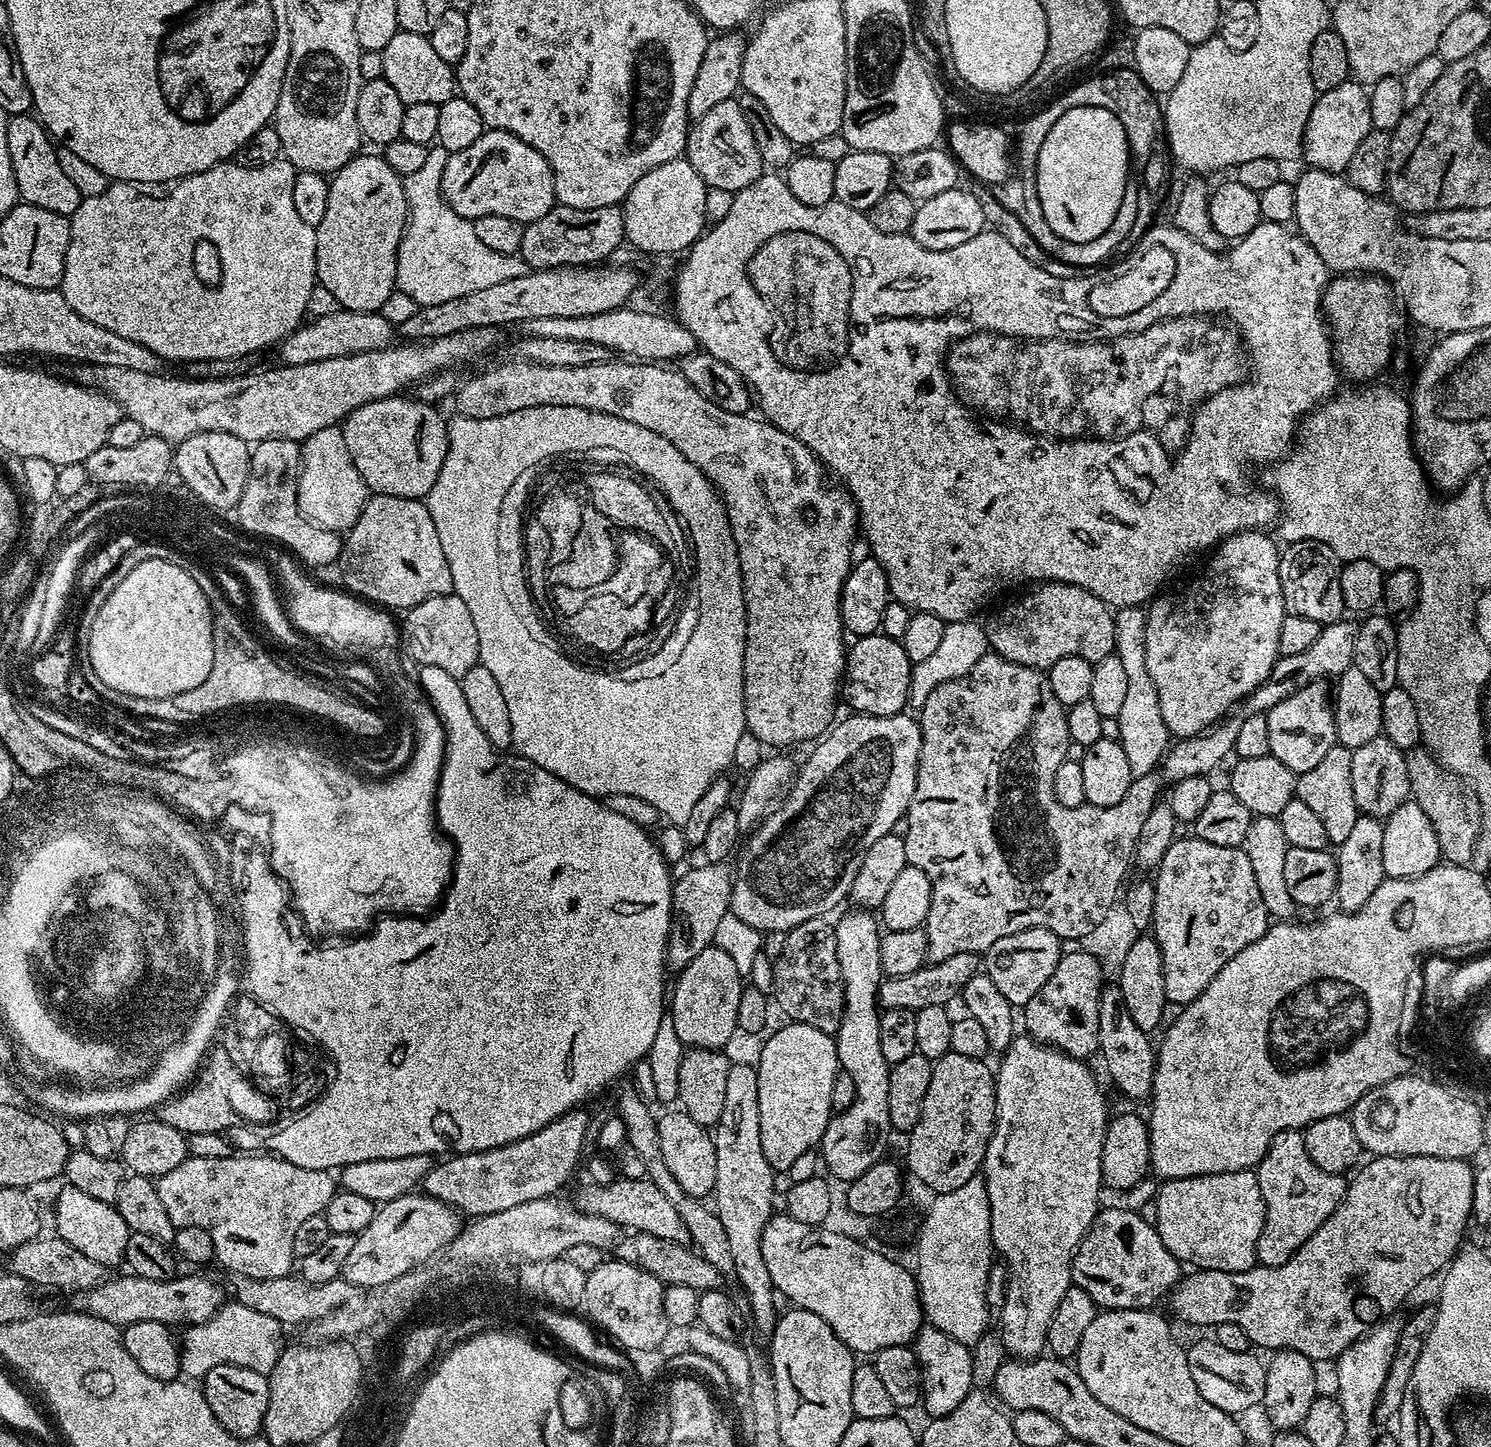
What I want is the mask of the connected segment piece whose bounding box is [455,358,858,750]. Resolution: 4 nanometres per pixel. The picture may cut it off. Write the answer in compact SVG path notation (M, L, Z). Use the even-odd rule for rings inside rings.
M519 358L513 359L513 364L500 364L497 368L488 368L485 372L480 372L477 376L472 376L460 389L456 392L456 409L455 411L462 416L469 416L470 418L498 418L502 414L510 414L514 410L524 410L530 406L582 406L586 410L594 410L595 412L605 412L611 416L617 416L618 418L626 418L626 422L634 422L638 426L642 426L646 430L654 430L659 436L664 436L673 444L680 453L686 457L690 462L694 462L694 466L698 466L698 470L702 470L702 474L706 474L708 481L716 487L717 493L722 497L724 501L724 511L728 514L728 525L732 530L732 537L734 538L734 546L736 547L736 553L738 554L738 566L740 567L740 573L742 574L742 586L744 587L744 609L746 610L746 650L744 651L744 713L746 714L746 728L749 733L752 732L761 740L764 744L769 744L769 749L772 750L788 750L791 744L800 744L803 740L815 741L817 738L823 737L827 733L830 725L833 723L834 717L832 715L836 712L836 700L838 704L838 697L842 692L842 681L844 678L844 662L846 659L846 633L844 630L844 623L840 617L840 595L842 594L842 586L846 582L848 577L848 571L851 570L854 560L852 556L852 543L855 542L856 536L858 540L858 513L856 511L856 501L848 495L847 491L843 487L835 486L831 488L830 485L824 481L826 477L826 469L821 464L812 451L808 449L802 442L798 442L798 438L794 438L790 434L786 434L786 430L778 430L778 426L774 426L768 420L763 418L757 418L755 420L752 414L745 414L742 412L727 412L722 410L718 406L714 406L714 402L710 402L706 398L702 398L702 394L698 394L698 390L694 390L694 386L690 386L690 382L686 382L684 375L680 373L675 367L665 366L660 362L637 362L631 358L609 358L602 362L594 362L588 366L542 366L541 364L531 364L528 360L521 360Z

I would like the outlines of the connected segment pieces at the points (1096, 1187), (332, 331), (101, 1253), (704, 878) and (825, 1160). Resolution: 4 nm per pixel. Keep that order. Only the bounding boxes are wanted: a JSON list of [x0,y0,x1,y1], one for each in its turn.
[[982,1034,1110,1358],[278,310,394,364],[55,1186,129,1266],[666,863,734,969],[818,910,890,1182]]

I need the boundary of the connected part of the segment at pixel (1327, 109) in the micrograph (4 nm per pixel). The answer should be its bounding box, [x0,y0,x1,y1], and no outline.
[1302,78,1373,173]

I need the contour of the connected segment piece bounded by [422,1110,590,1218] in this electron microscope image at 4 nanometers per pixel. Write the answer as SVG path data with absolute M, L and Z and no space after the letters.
M573 1110L526 1138L518 1138L485 1152L452 1154L433 1163L422 1188L425 1193L455 1208L465 1217L498 1214L513 1206L522 1206L522 1202L555 1197L559 1193L556 1191L571 1178L587 1140L590 1140L588 1116L584 1110Z

